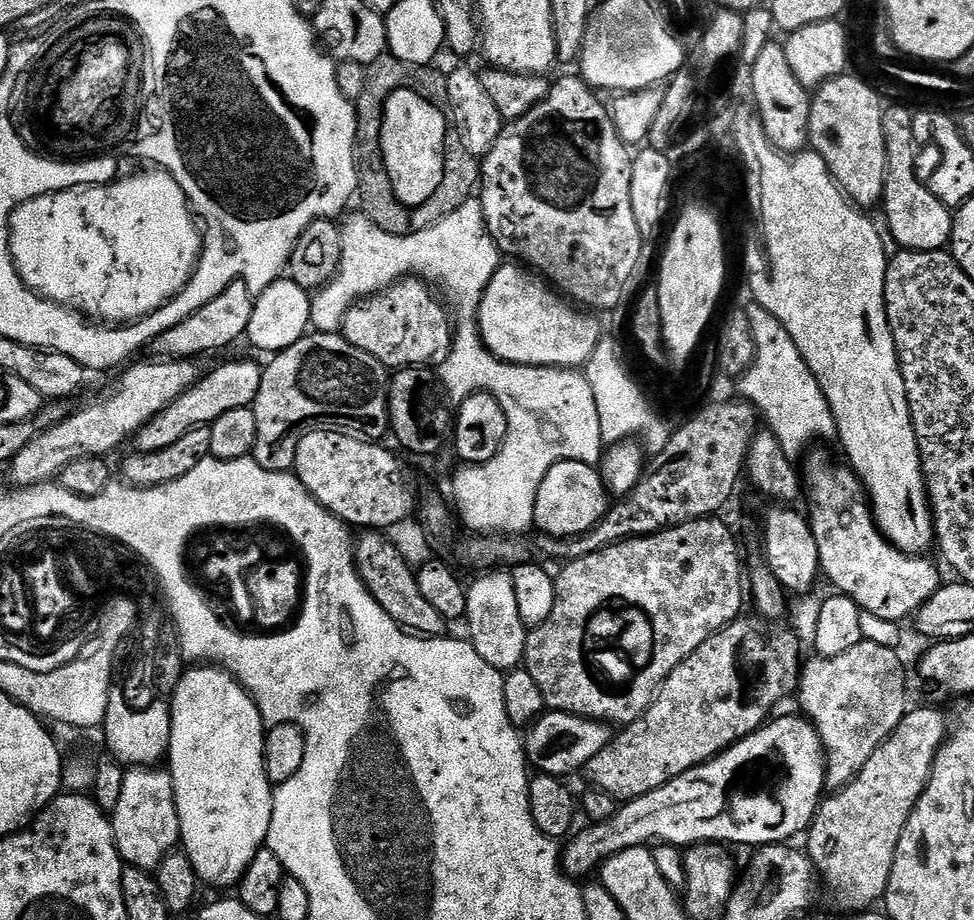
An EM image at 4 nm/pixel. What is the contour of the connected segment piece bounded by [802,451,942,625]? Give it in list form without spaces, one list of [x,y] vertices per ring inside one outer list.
[[[815,452],[811,453],[812,460],[803,461],[802,484],[806,489],[806,496],[812,499],[812,513],[807,513],[806,519],[812,525],[812,533],[818,542],[818,558],[823,579],[828,579],[839,595],[850,597],[860,607],[861,612],[869,612],[876,618],[897,625],[907,616],[908,619],[915,617],[917,610],[942,586],[939,570],[930,561],[924,560],[928,558],[923,555],[909,555],[901,548],[895,548],[877,528],[868,494],[856,473],[848,466],[839,468],[826,453]]]

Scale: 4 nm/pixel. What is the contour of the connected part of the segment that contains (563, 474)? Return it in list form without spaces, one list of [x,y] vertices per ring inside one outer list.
[[[563,460],[542,478],[538,498],[534,502],[535,527],[545,536],[571,538],[588,532],[603,520],[610,507],[610,493],[604,487],[604,477],[593,465],[577,460]]]

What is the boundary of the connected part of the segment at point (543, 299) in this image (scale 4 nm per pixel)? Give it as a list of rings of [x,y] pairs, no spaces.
[[[516,262],[501,263],[486,286],[478,313],[480,338],[499,360],[522,366],[577,370],[587,365],[602,338],[595,318],[587,311],[577,310],[543,279]]]

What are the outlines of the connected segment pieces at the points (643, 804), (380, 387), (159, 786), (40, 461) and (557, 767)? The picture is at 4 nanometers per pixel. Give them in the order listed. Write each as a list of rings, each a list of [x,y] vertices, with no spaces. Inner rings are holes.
[[[803,715],[779,716],[769,719],[763,728],[750,733],[745,740],[737,740],[719,756],[699,764],[678,778],[667,780],[658,786],[658,790],[621,803],[610,819],[593,823],[588,826],[592,828],[584,828],[580,833],[577,831],[562,848],[564,875],[581,878],[591,872],[592,875],[599,873],[600,867],[614,854],[622,854],[622,850],[641,846],[671,844],[673,848],[681,850],[687,850],[694,844],[763,846],[783,844],[791,841],[791,836],[799,832],[800,835],[807,833],[812,827],[812,821],[816,819],[816,809],[820,807],[826,792],[824,744],[811,720]]]
[[[313,331],[306,334],[298,342],[294,342],[294,346],[290,346],[284,352],[275,353],[271,357],[272,360],[262,368],[262,386],[258,386],[258,398],[252,405],[254,410],[254,418],[258,418],[258,438],[254,442],[254,450],[251,459],[258,462],[258,466],[262,466],[262,470],[267,472],[286,472],[295,465],[296,451],[298,450],[298,442],[306,434],[311,432],[344,432],[348,436],[363,438],[369,442],[380,442],[387,437],[390,432],[388,422],[388,381],[390,379],[389,369],[385,368],[382,362],[378,362],[378,358],[374,358],[370,354],[366,354],[366,350],[358,350],[354,346],[350,346],[350,342],[346,342],[346,338],[342,334],[335,332],[318,332]]]
[[[163,767],[128,768],[122,782],[122,796],[110,813],[112,833],[121,861],[127,867],[155,873],[156,867],[180,844],[180,819],[172,773]]]
[[[191,360],[151,361],[153,364],[136,364],[119,373],[120,381],[101,400],[85,406],[81,412],[73,411],[61,424],[37,431],[36,437],[10,462],[12,484],[27,486],[55,481],[70,462],[78,458],[107,457],[119,444],[129,443],[137,428],[170,406],[178,397],[196,385],[202,372]]]
[[[545,711],[523,733],[524,752],[528,763],[537,773],[546,776],[568,778],[571,772],[587,769],[590,758],[598,754],[614,735],[607,723],[599,720],[587,720],[584,716],[575,716],[569,712]]]

